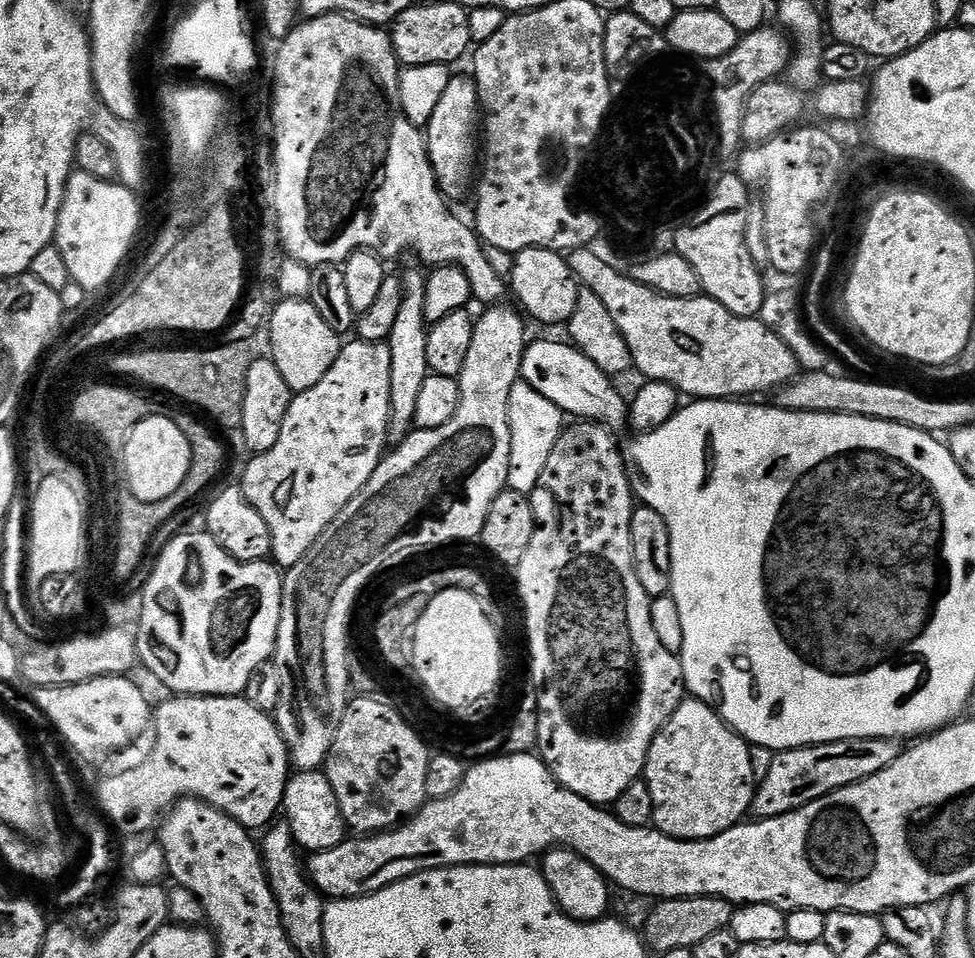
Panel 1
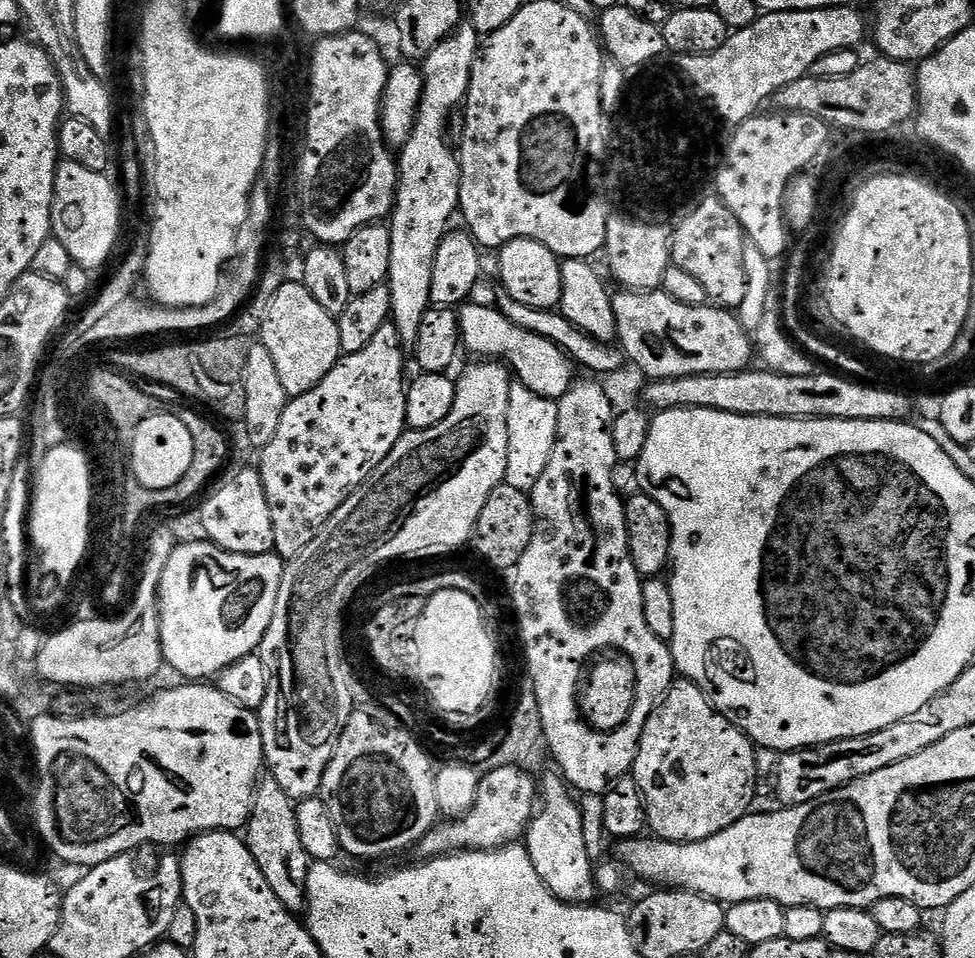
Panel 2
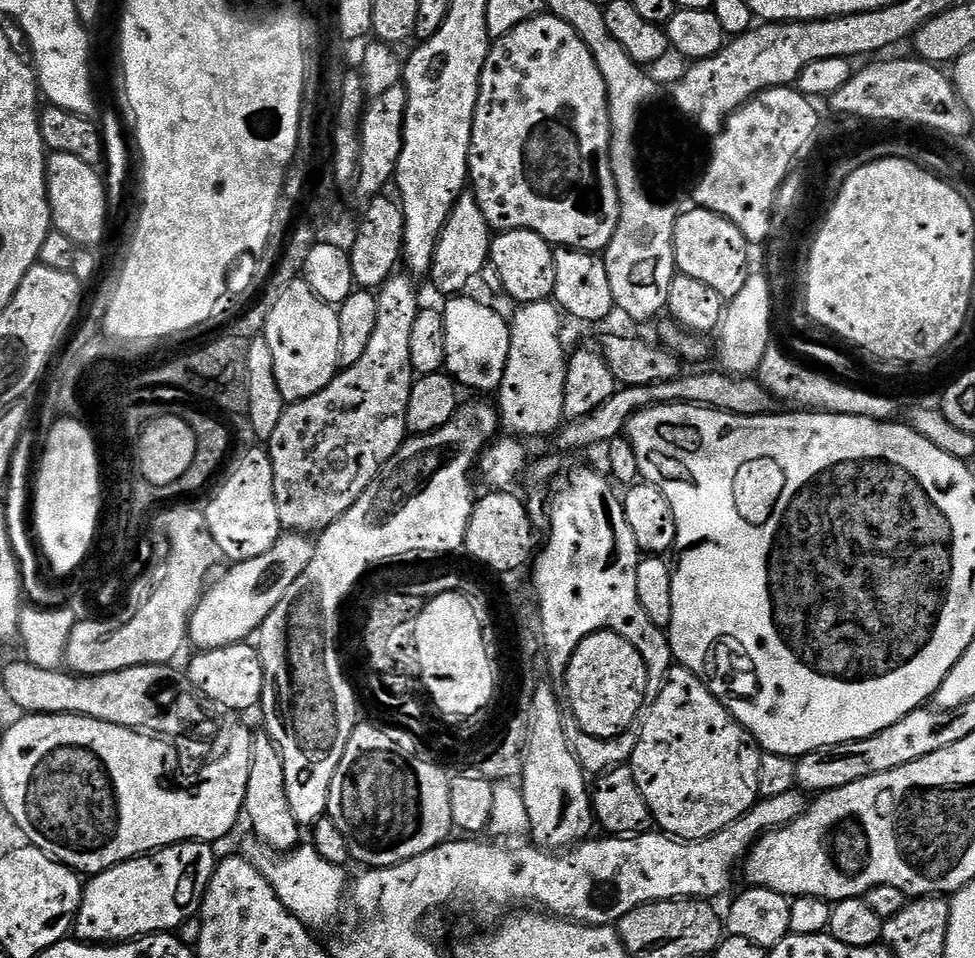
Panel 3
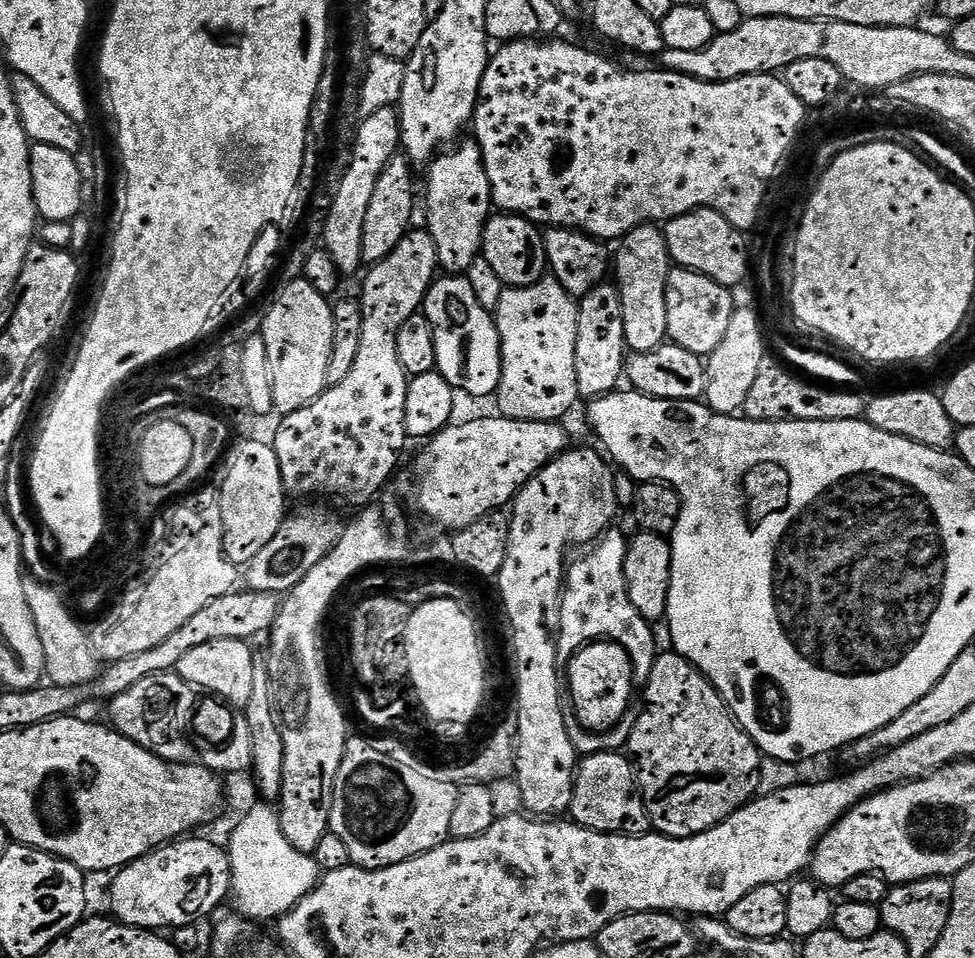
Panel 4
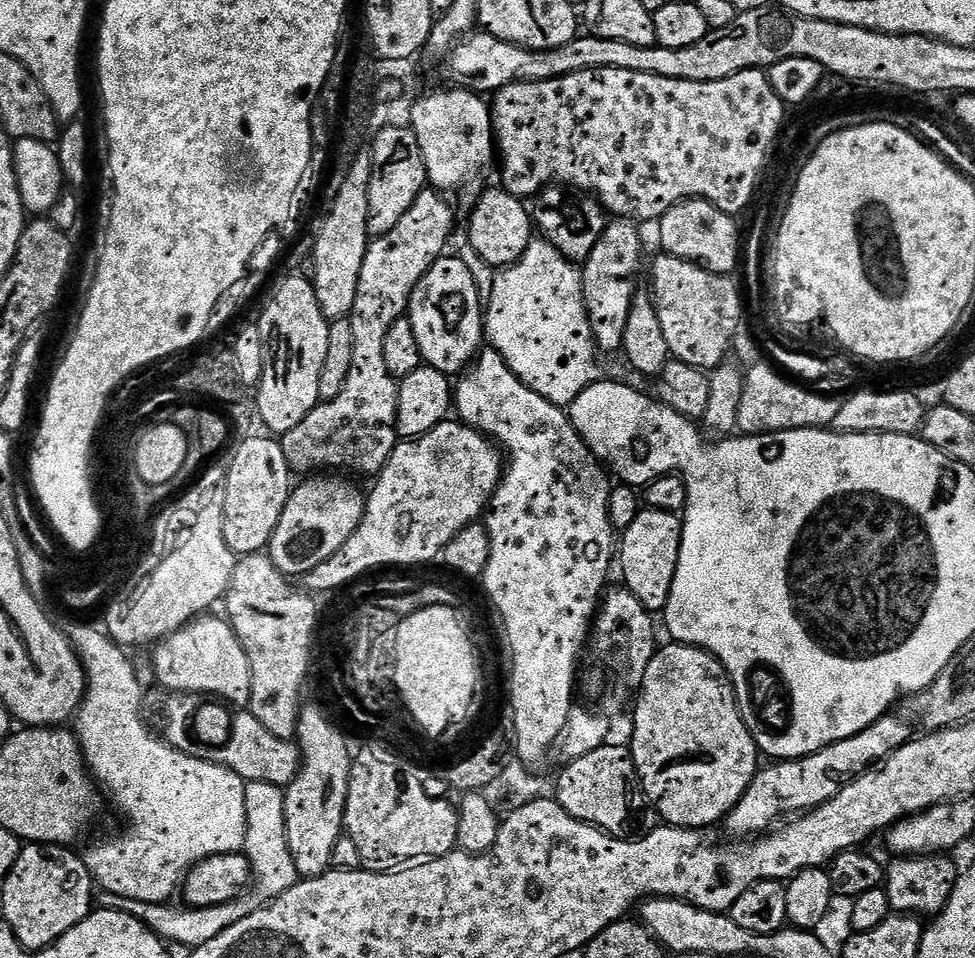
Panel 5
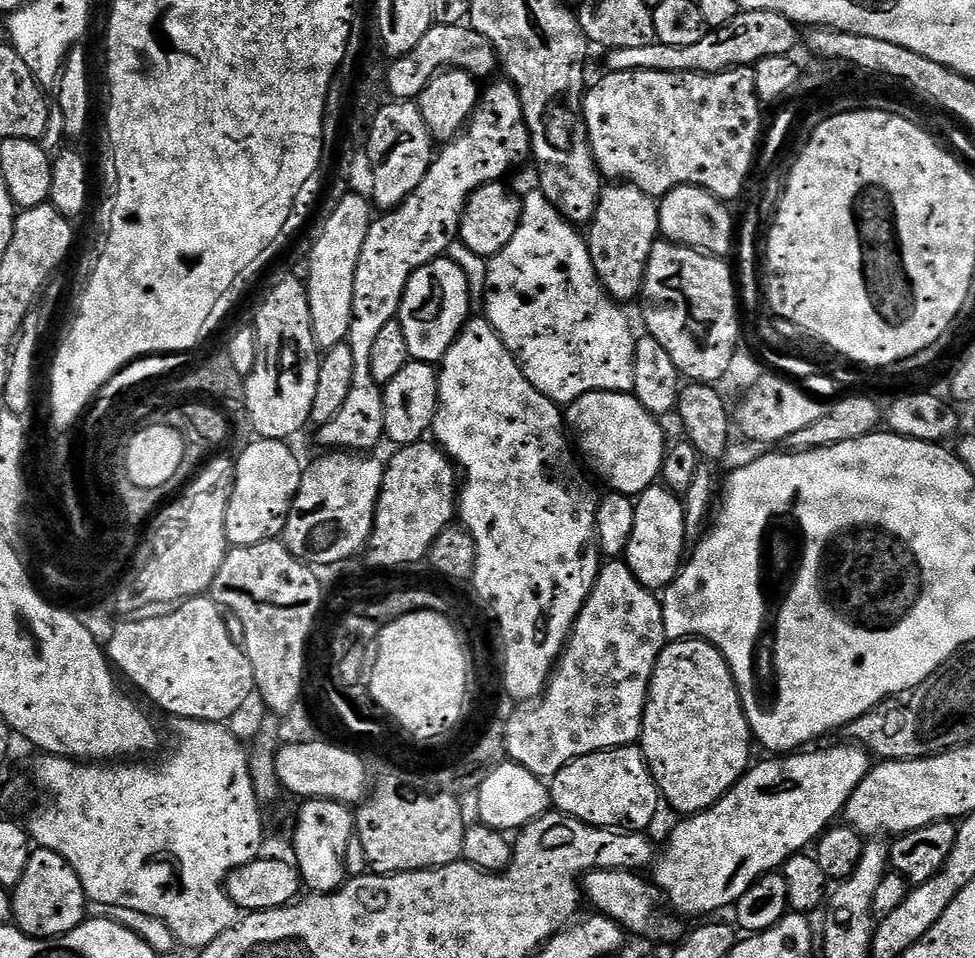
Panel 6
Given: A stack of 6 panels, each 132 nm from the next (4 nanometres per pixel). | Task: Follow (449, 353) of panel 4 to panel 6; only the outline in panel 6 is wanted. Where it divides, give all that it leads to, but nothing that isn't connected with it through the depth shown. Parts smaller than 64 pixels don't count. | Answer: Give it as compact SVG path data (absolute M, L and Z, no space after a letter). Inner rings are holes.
M441 258L419 268L406 286L398 317L402 334L406 334L409 357L439 365L470 319L469 302L466 274L455 262Z

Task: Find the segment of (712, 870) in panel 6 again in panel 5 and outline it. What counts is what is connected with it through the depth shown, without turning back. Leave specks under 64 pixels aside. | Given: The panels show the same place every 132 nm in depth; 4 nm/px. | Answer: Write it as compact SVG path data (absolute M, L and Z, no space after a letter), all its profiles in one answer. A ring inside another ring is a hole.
M885 714L866 726L866 730L850 738L842 738L801 760L781 760L769 763L772 764L769 768L761 767L746 794L742 794L740 801L726 817L726 825L736 835L733 837L748 838L753 834L767 833L777 823L775 820L787 812L803 814L812 811L822 802L834 798L845 778L858 776L879 765L891 752L907 744L914 736L911 726L902 717L892 715Z

